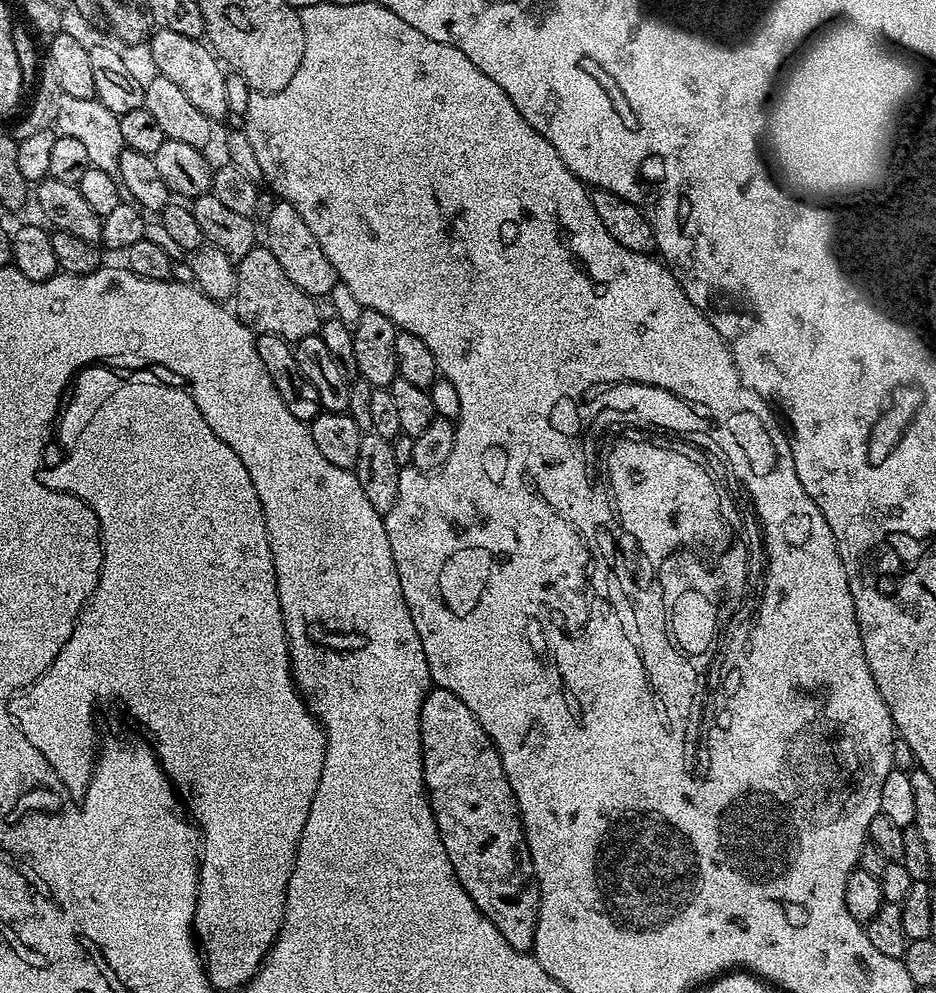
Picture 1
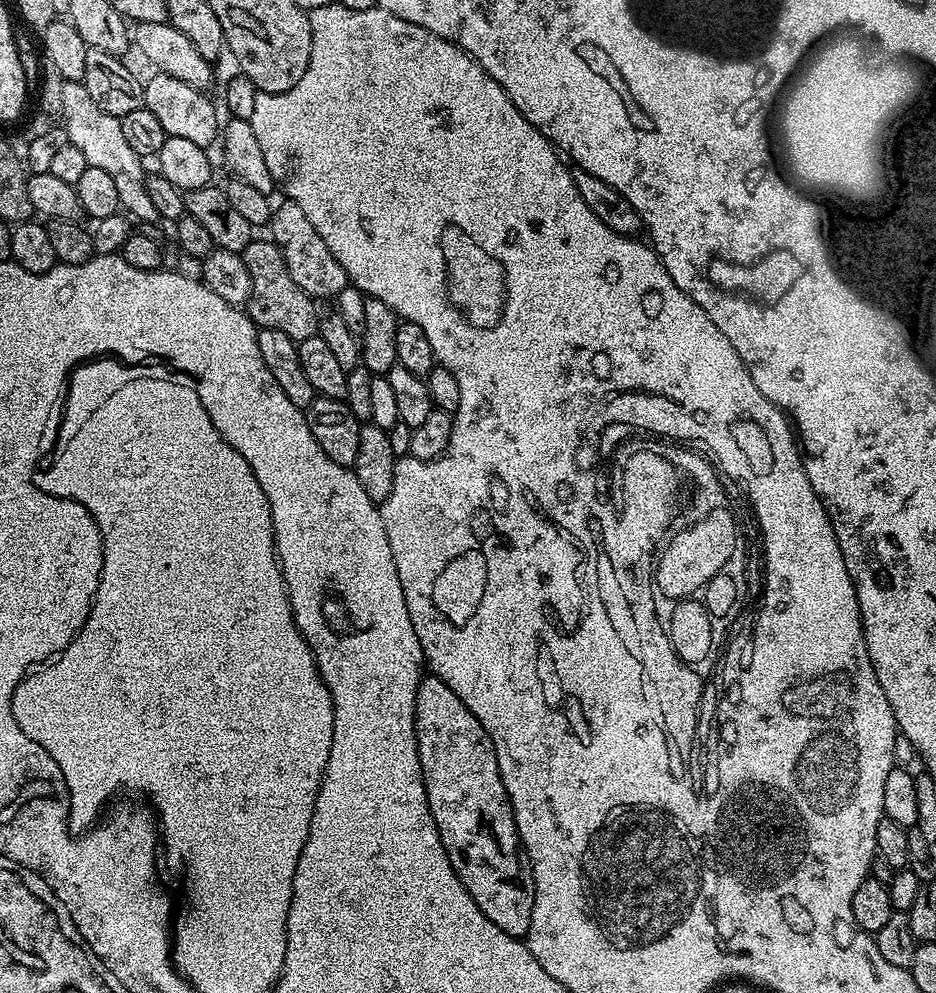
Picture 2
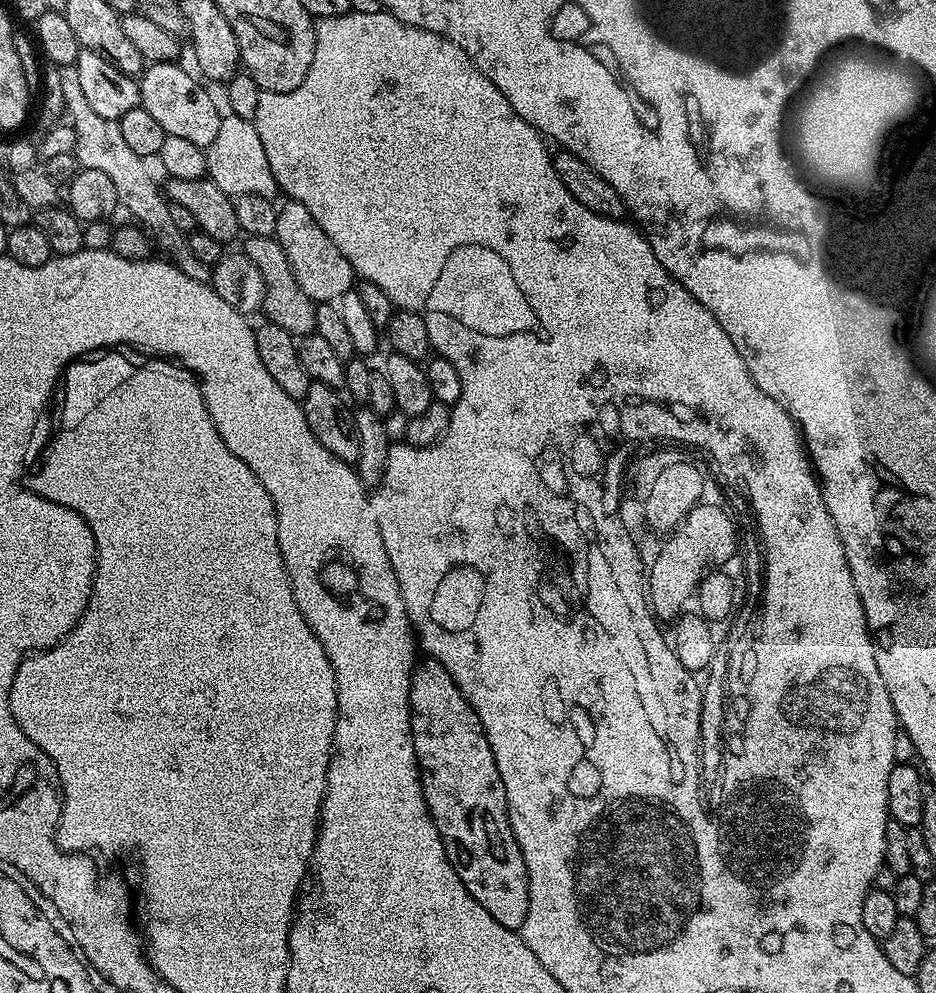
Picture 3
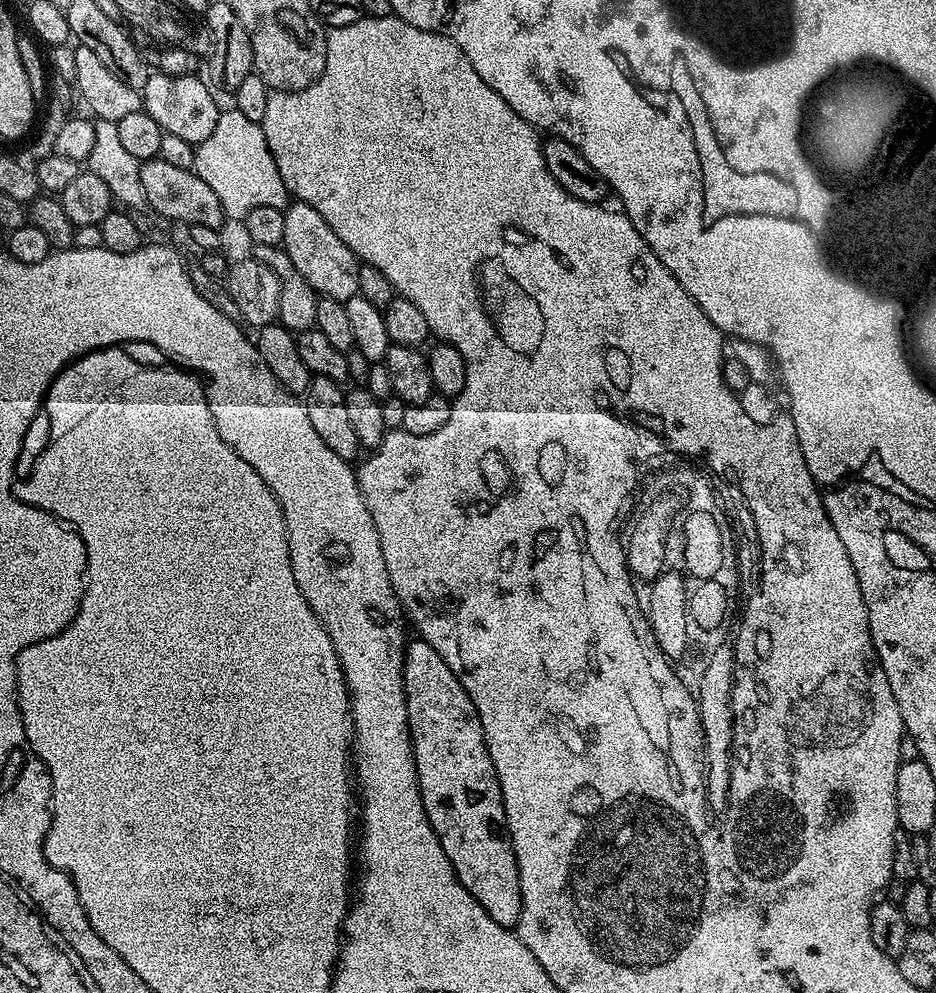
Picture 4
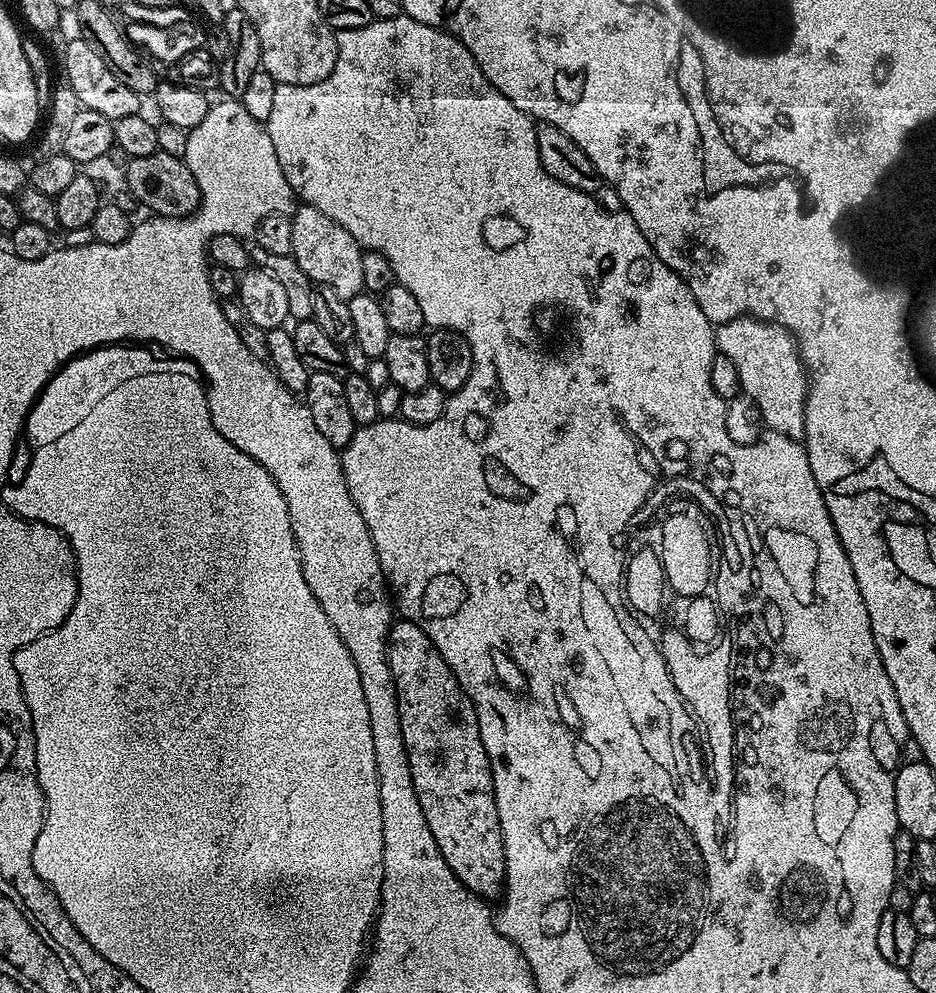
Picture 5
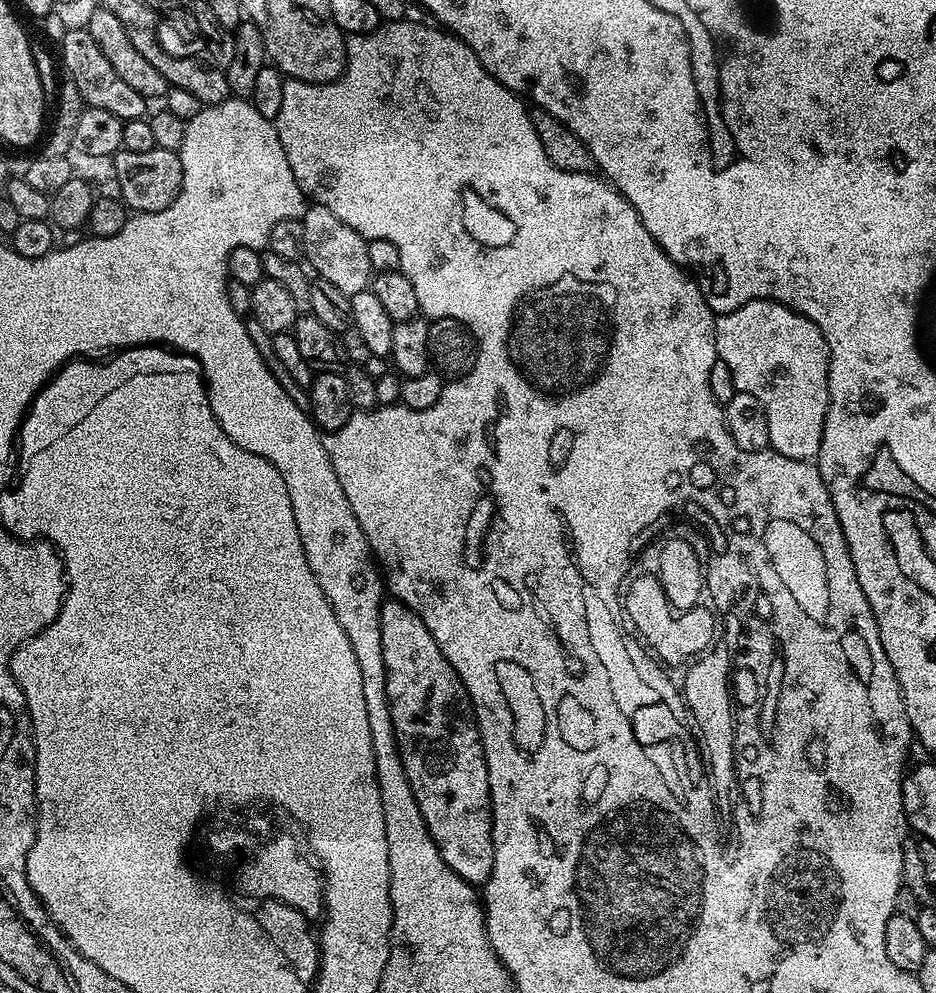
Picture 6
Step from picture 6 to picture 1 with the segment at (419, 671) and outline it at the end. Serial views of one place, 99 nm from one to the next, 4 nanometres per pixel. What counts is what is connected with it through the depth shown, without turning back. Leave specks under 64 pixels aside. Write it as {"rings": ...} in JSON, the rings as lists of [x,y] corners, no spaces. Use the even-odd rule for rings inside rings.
{"rings":[[[433,687],[422,702],[420,741],[424,751],[424,787],[428,790],[428,801],[432,804],[436,829],[440,832],[442,842],[446,846],[446,854],[454,866],[458,882],[462,882],[462,886],[466,890],[466,894],[470,894],[474,906],[478,906],[478,910],[482,910],[482,914],[486,914],[486,918],[490,918],[490,922],[494,922],[498,934],[502,934],[502,938],[506,938],[506,942],[510,942],[510,946],[514,946],[514,950],[531,953],[532,943],[536,937],[536,927],[538,926],[538,914],[540,913],[540,887],[536,885],[536,877],[532,871],[532,859],[528,853],[528,843],[524,837],[524,826],[520,822],[520,811],[516,805],[514,794],[510,790],[510,782],[506,778],[506,770],[502,766],[502,758],[498,754],[494,742],[486,734],[486,730],[482,730],[478,718],[474,718],[474,714],[470,714],[470,709],[462,703],[462,698],[450,694],[450,690],[442,690],[437,687]]]}

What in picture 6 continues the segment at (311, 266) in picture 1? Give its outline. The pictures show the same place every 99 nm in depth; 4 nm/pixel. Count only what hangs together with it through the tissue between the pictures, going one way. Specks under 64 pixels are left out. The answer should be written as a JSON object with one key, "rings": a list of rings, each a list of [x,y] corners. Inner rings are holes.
{"rings":[[[309,203],[305,207],[304,229],[306,230],[306,264],[319,279],[338,286],[342,294],[352,297],[359,292],[369,291],[373,278],[373,270],[370,266],[370,254],[368,253],[368,241],[358,230],[350,230],[342,218],[337,218],[326,206]]]}

